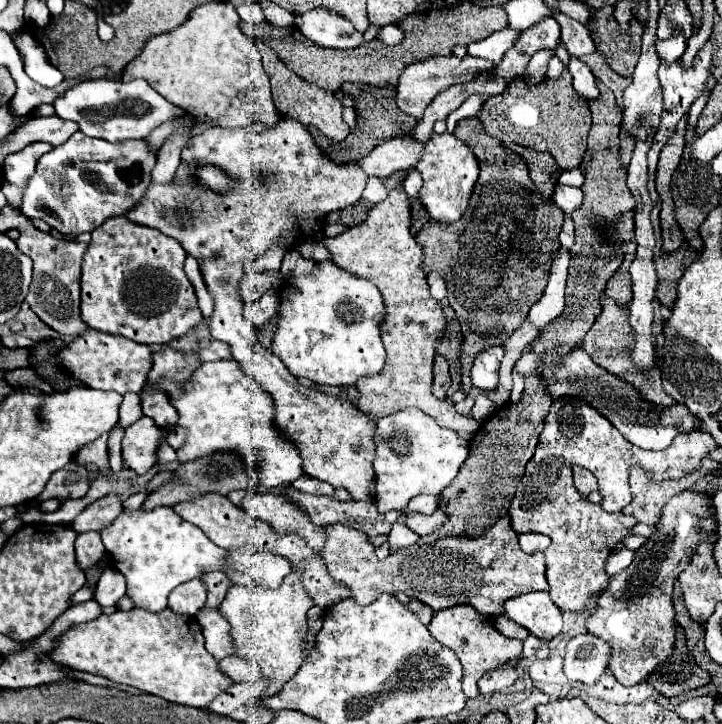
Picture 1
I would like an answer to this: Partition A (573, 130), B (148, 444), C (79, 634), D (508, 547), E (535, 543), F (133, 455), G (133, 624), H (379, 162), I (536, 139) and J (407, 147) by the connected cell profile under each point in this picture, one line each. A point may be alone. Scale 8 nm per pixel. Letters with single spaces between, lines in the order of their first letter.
A I
B F
C G
D
E
H J

